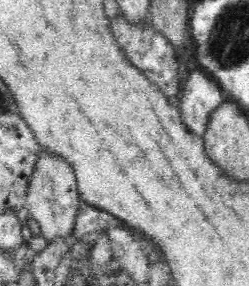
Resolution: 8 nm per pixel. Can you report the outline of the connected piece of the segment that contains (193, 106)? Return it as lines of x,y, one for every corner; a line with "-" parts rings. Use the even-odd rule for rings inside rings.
201,67
194,69
180,91
181,119
187,129
204,136
210,112
225,100
217,82

